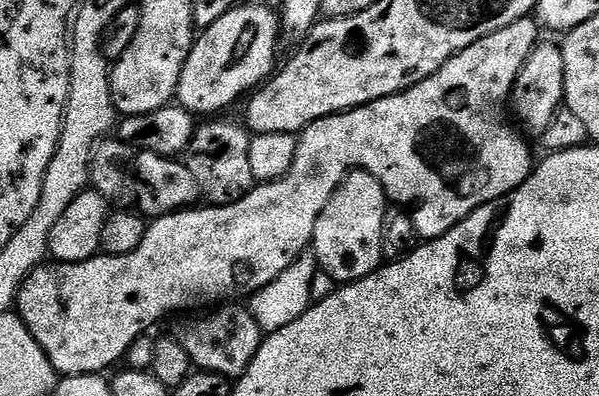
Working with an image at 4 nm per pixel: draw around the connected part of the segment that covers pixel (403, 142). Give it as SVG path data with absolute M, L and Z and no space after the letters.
M532 17L515 20L515 24L507 24L507 28L499 28L499 32L491 32L487 36L475 40L475 44L471 44L455 57L448 58L430 78L424 78L419 84L415 84L410 90L405 91L404 94L392 94L386 98L368 102L365 106L345 110L341 114L323 116L323 120L315 120L315 124L307 124L307 128L296 135L295 160L288 174L284 174L275 182L254 185L252 192L247 196L243 196L238 202L232 202L226 206L205 204L200 208L177 210L174 214L165 214L162 218L152 219L146 225L143 244L139 244L139 248L135 248L135 252L127 252L126 254L102 253L96 258L88 258L86 262L58 262L53 260L48 264L38 266L37 270L31 272L28 280L21 285L21 291L17 294L16 313L25 321L25 326L31 332L34 340L45 349L45 355L49 358L49 363L57 369L58 375L101 374L105 372L108 366L115 365L132 348L133 341L144 330L151 329L156 322L163 321L168 314L173 314L176 310L197 310L200 306L207 305L208 302L225 304L230 300L241 300L241 297L244 299L246 296L252 296L267 284L271 284L271 280L275 280L275 276L279 276L279 272L283 272L283 268L290 266L300 254L304 254L310 249L315 224L319 220L323 208L327 208L331 196L341 187L346 173L354 168L368 170L377 177L379 184L385 189L386 199L390 203L404 208L411 215L417 233L422 239L428 240L443 236L451 228L459 225L467 216L471 216L471 212L475 212L480 206L486 206L489 202L496 202L498 198L509 197L514 190L519 189L529 179L529 175L535 169L533 150L529 147L530 139L516 125L513 125L514 127L508 126L497 106L503 105L504 102L506 105L510 101L519 72L523 68L523 64L527 64L527 56L531 56L533 47L539 41L537 29L539 30L538 23Z

